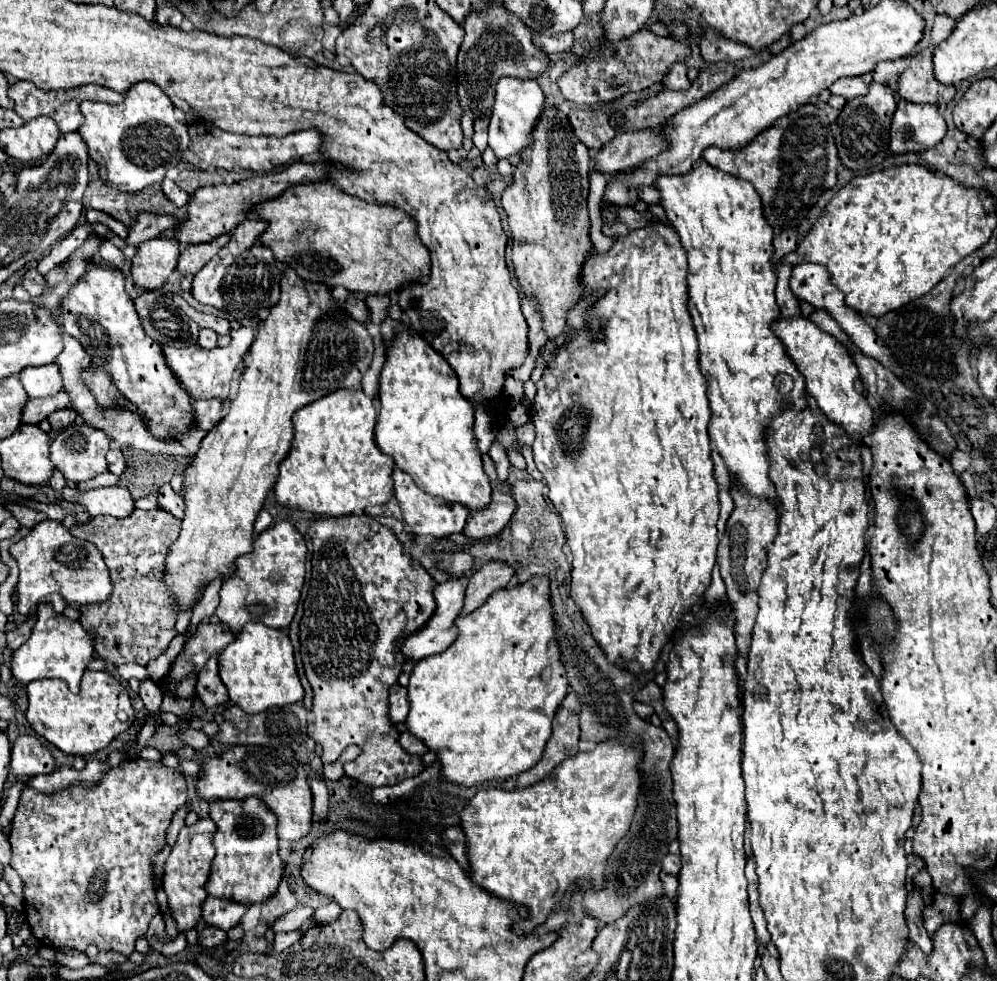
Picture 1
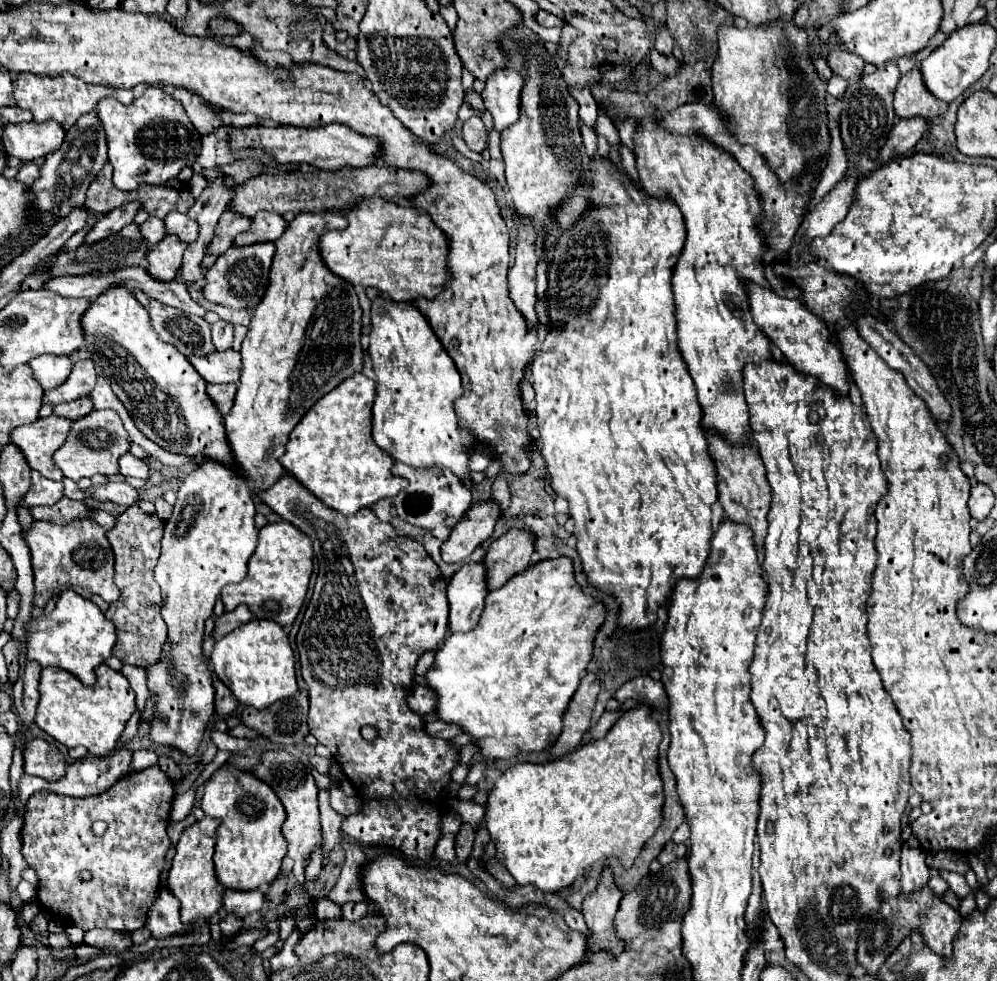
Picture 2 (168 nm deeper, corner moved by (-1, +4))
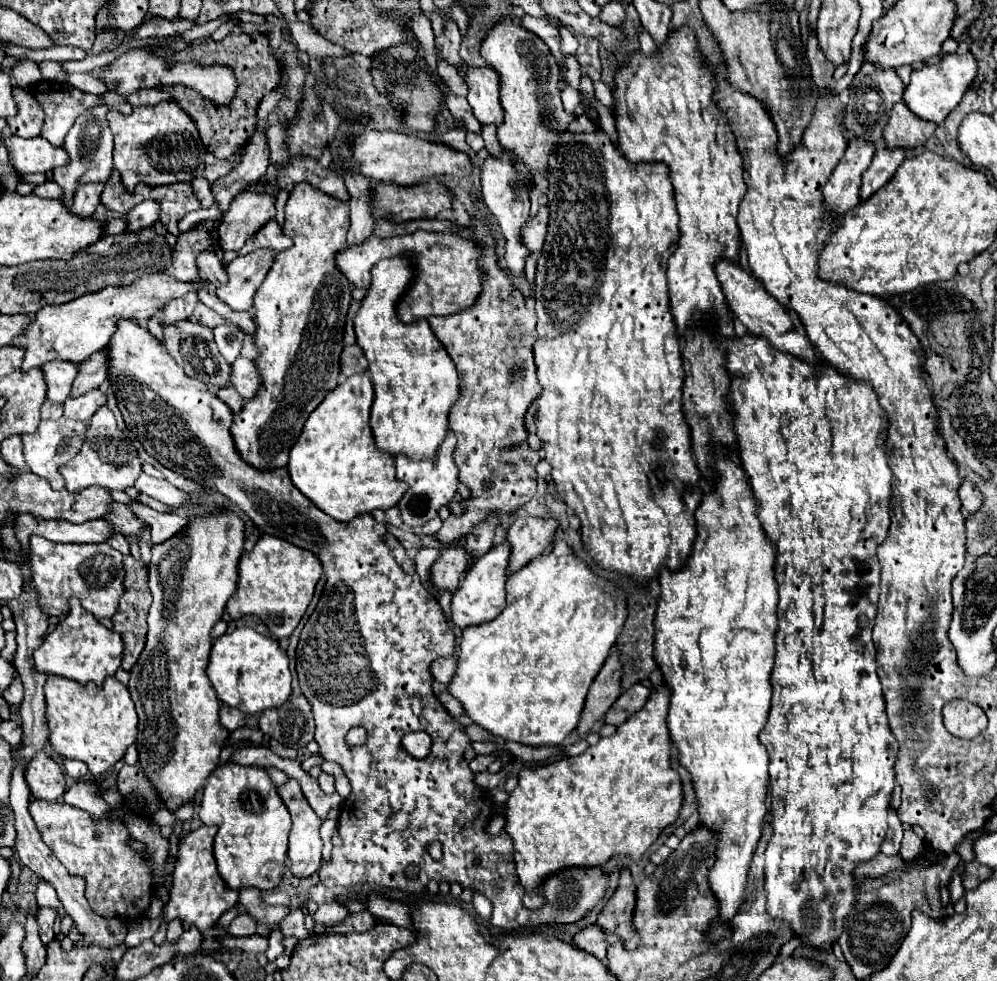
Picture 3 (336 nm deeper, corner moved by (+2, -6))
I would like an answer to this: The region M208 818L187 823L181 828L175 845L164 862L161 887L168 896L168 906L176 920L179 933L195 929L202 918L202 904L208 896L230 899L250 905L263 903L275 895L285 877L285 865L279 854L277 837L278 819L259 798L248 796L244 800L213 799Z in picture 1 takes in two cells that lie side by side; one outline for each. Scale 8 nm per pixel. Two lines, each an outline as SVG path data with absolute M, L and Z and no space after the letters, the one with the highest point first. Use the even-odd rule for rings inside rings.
M259 798L244 800L213 799L208 817L217 825L213 837L216 853L206 882L209 896L250 905L263 903L275 895L285 877L285 865L279 854L278 819Z
M199 817L199 821L187 823L181 828L168 860L164 862L161 887L168 896L168 906L177 922L179 933L195 929L199 919L202 918L202 904L209 896L206 882L216 853L213 845L215 832L217 832L217 825L209 817Z

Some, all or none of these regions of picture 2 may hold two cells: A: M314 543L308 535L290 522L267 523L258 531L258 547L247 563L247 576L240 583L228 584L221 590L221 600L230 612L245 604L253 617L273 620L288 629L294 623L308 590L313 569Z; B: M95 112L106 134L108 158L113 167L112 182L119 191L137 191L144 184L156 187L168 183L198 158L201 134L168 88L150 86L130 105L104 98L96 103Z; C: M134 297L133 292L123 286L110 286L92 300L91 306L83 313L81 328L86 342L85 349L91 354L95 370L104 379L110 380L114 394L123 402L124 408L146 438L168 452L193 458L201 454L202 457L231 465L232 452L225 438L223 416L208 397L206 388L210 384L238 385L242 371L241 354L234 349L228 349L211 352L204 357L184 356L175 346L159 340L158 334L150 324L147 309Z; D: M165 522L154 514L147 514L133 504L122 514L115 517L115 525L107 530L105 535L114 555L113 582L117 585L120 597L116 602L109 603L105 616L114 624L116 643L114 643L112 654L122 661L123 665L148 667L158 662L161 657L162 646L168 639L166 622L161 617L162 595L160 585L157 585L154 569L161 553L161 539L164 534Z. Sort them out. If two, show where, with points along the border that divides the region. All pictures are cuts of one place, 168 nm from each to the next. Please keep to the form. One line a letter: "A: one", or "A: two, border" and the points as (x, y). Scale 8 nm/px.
A: one
B: one
C: two, border (188, 357), (189, 363), (207, 384)
D: one

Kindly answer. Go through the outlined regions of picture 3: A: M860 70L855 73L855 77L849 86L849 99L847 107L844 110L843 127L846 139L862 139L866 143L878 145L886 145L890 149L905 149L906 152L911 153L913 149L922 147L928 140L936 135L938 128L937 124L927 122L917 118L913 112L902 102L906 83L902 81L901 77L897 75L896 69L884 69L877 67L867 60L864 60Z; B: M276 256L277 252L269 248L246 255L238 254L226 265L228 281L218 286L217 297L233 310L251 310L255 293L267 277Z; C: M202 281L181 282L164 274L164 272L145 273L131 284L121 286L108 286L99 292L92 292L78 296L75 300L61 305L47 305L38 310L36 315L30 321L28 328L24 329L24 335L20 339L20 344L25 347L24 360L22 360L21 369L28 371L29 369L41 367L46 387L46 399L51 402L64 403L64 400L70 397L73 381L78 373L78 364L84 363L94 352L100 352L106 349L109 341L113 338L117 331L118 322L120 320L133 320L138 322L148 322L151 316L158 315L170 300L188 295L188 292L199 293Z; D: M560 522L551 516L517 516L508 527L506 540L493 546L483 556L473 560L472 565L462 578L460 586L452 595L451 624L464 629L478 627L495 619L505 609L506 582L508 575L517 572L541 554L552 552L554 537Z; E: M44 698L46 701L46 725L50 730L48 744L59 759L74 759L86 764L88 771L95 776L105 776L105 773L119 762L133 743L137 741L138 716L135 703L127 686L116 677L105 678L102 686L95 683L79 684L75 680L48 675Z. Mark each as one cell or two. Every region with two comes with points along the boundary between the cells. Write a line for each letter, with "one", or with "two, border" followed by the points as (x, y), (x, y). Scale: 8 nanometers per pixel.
A: two, border (901, 101), (898, 101), (889, 112), (882, 132), (883, 143)
B: one
C: two, border (77, 365), (63, 359), (50, 359), (39, 366)
D: two, border (506, 538), (510, 545), (510, 555), (506, 565), (506, 572), (508, 574)
E: one

